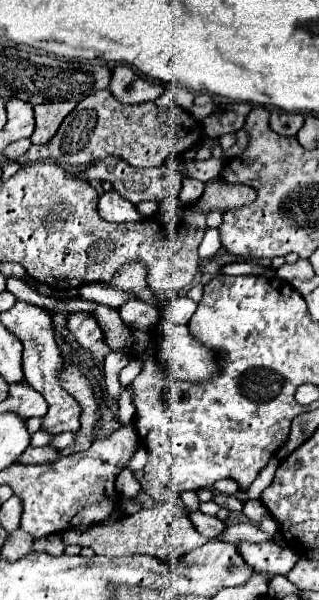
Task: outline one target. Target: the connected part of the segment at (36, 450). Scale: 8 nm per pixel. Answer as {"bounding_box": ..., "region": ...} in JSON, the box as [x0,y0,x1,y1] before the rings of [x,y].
{"bounding_box":[19,447,61,463],"region":[[[27,447],[27,451],[19,457],[19,463],[51,463],[61,457],[61,451],[55,447]]]}

